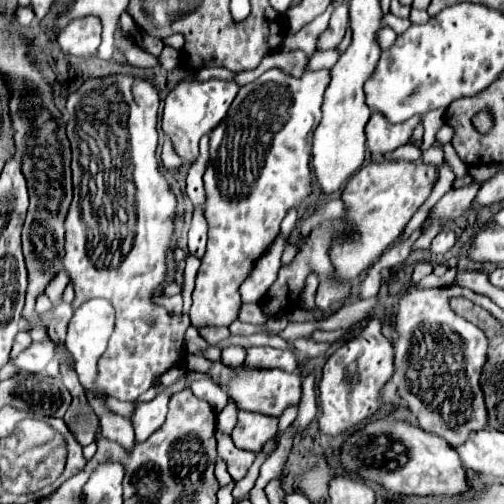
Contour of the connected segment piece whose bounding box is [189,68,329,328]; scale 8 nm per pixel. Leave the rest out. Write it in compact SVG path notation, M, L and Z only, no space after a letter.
M277 68L267 70L255 82L239 88L227 116L219 122L219 128L213 128L209 166L203 176L207 192L205 218L209 222L209 240L205 256L201 258L201 268L197 272L193 306L189 310L193 328L229 326L233 318L237 318L241 304L237 290L241 282L279 234L279 224L287 210L297 208L301 200L311 194L311 138L321 120L321 102L327 84L329 70L305 72L301 78L293 78Z

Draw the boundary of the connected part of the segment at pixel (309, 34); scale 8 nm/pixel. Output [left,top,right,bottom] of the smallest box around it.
[279,6,333,58]

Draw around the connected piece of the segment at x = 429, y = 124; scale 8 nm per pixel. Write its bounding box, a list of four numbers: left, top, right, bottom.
[420,109,445,152]

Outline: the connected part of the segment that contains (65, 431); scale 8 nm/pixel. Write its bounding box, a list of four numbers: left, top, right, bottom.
[57,420,87,484]

